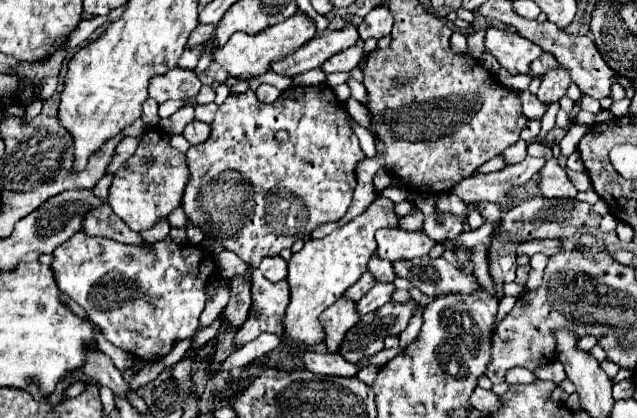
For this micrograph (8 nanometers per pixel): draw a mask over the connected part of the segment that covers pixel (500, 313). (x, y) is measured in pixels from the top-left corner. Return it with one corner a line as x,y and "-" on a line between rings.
504,296
499,302
499,307
497,311
497,317
495,323
491,326
492,331
494,332
495,327
505,318
505,315
509,314
513,309
518,298
511,296

